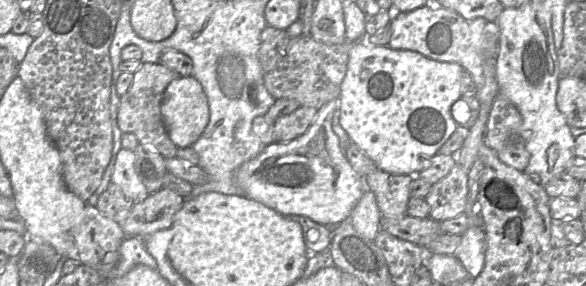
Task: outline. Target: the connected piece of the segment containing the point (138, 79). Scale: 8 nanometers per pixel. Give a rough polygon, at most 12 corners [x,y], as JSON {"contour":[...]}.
{"contour":[[142,63],[120,97],[120,130],[164,158],[178,148],[161,114],[167,86],[179,77]]}

